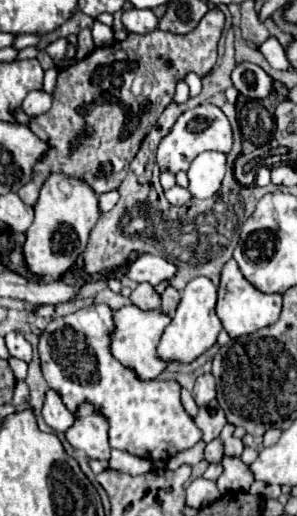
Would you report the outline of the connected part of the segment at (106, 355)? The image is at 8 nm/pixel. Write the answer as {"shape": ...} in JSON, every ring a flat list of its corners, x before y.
{"shape":[[106,304,86,306,74,314,52,320,42,332,38,344,42,372,48,386,62,396,70,410,84,400,100,408,110,422,108,438,112,448,126,450,148,460,168,460,174,454,192,448,202,434,182,408,180,384,138,380,132,370,124,368,110,354,112,330,112,310]]}

